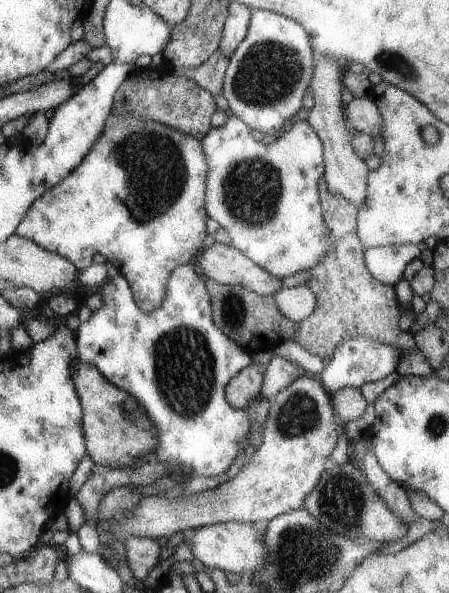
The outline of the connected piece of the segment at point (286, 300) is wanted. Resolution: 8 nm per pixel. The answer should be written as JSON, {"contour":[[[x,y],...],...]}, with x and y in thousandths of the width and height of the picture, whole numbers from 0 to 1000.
{"contour":[[[679,479],[624,487],[608,501],[624,528],[659,546],[693,531],[704,519],[704,504]]]}

